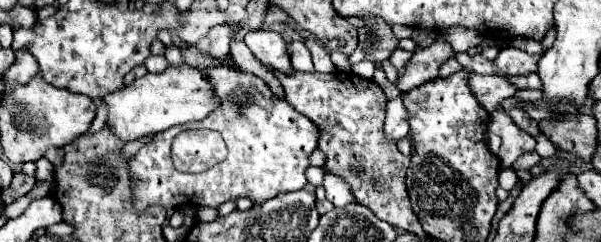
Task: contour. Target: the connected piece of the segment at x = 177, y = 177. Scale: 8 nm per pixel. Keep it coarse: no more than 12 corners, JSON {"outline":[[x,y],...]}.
{"outline":[[205,69],[199,121],[229,155],[203,173],[157,133],[131,159],[133,205],[265,203],[307,185],[317,127],[253,73]]}

